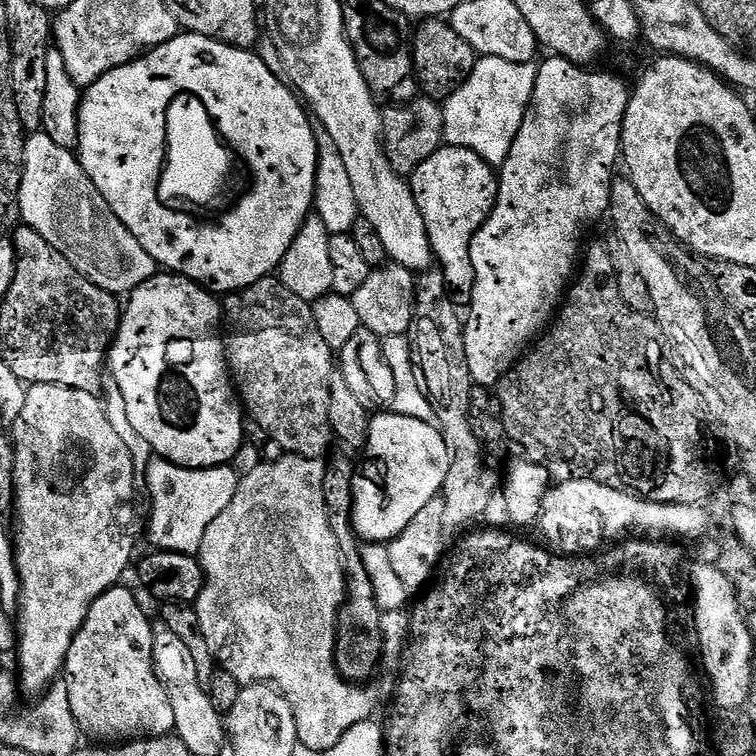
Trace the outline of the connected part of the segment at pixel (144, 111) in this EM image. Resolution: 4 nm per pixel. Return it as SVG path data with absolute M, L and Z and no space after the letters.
M185 31L128 64L102 74L102 78L98 78L98 82L91 84L83 93L80 101L78 159L90 182L94 182L102 198L106 198L110 210L118 214L126 230L130 230L130 234L142 242L146 254L150 254L161 269L183 276L185 281L207 288L213 294L231 294L259 280L269 279L279 269L305 218L313 211L318 170L318 146L313 125L301 97L283 79L275 77L255 51L235 48L232 44Z

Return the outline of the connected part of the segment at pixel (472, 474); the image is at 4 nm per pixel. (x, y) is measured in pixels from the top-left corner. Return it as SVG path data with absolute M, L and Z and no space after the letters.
M429 270L419 277L418 291L416 293L416 315L410 329L410 343L418 353L418 372L426 385L426 395L432 401L432 409L436 415L436 424L444 433L446 446L452 450L450 470L446 474L443 497L446 502L446 522L449 533L463 533L471 529L475 520L480 520L488 512L492 499L497 499L498 489L502 484L502 476L488 465L484 457L484 444L480 441L478 433L472 429L472 391L474 385L472 375L466 360L466 346L464 345L464 324L459 316L457 305L450 295L448 285L444 282L444 274L439 270Z

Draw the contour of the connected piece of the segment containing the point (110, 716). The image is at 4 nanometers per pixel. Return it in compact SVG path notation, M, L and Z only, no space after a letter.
M124 587L111 588L94 602L82 630L72 643L66 665L70 708L77 726L85 737L92 739L89 741L104 746L119 746L133 740L152 740L155 736L170 736L176 731L174 706L170 706L170 698L156 677L156 663L152 657L153 621L148 621L135 594Z

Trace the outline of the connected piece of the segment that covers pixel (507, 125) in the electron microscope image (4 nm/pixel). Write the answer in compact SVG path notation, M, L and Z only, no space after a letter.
M480 56L473 66L472 73L464 80L464 84L447 100L443 101L444 109L444 144L453 148L469 148L474 154L481 156L487 164L502 166L510 154L510 146L514 146L514 138L524 121L528 103L532 100L536 85L535 63L519 64L506 62L506 58Z

